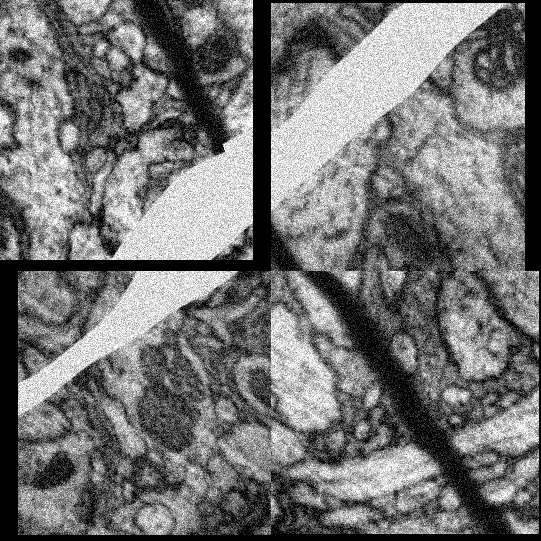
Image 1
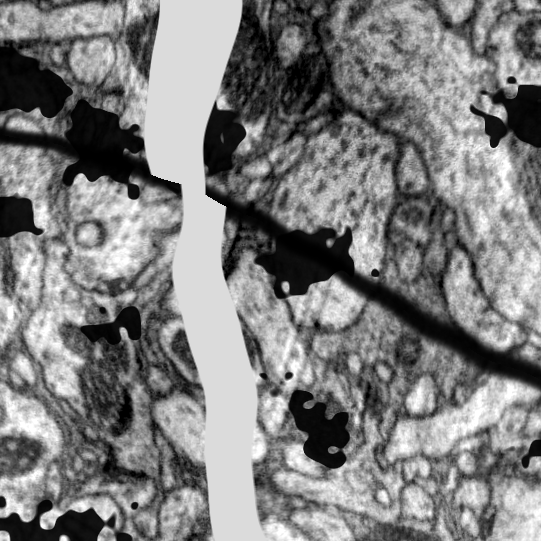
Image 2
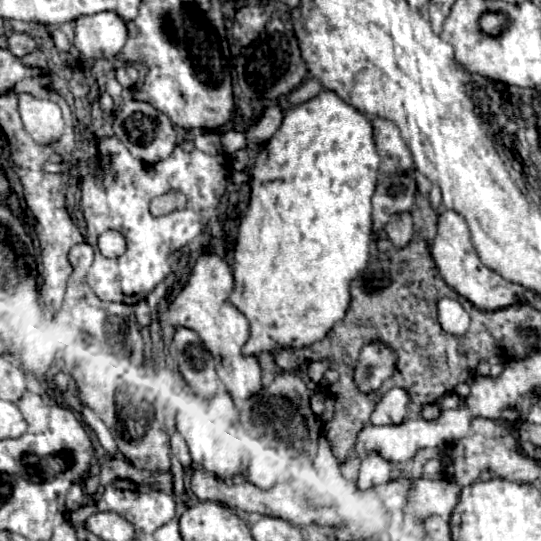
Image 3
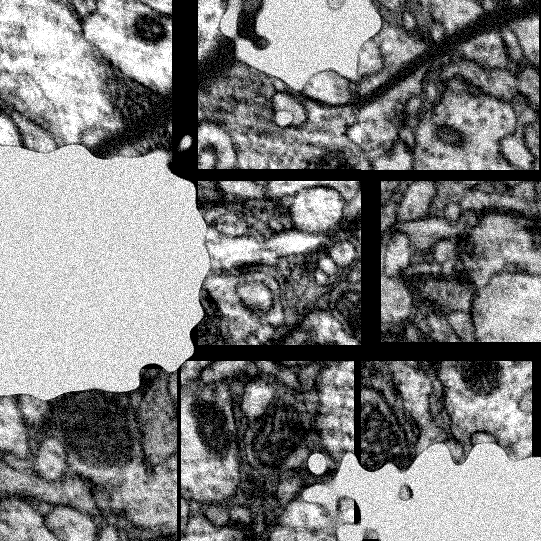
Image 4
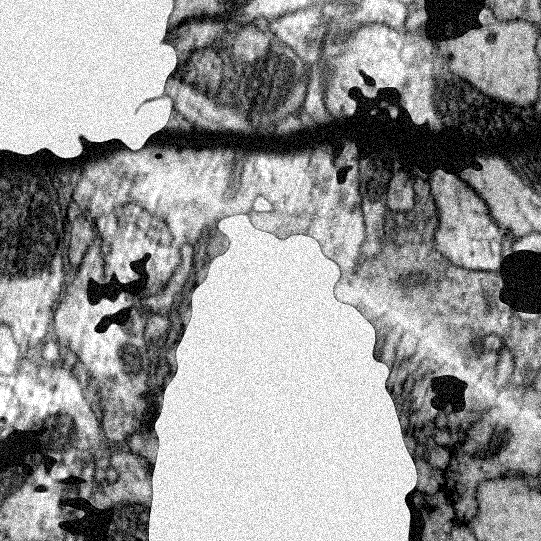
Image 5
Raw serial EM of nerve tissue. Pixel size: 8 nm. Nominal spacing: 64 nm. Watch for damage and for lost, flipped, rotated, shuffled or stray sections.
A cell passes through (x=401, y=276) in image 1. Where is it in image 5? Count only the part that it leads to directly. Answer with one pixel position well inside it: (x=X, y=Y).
(x=401, y=196)

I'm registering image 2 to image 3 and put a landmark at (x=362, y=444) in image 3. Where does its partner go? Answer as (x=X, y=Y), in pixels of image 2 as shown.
(x=405, y=436)

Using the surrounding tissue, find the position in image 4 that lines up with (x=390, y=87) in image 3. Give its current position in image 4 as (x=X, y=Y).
(x=35, y=81)

